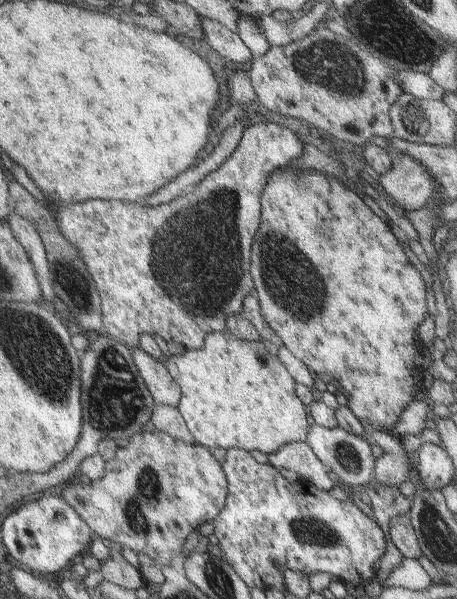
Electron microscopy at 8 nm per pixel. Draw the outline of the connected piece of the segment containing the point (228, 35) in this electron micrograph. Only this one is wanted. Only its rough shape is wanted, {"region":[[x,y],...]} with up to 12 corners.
{"region":[[203,17],[208,45],[235,64],[252,62],[238,32]]}

